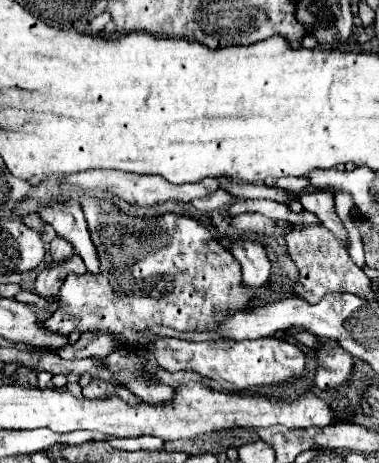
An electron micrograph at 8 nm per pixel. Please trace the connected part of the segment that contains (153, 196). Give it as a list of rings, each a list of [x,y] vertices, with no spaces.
[[[91,169],[91,171],[83,171],[83,173],[75,173],[69,177],[63,177],[65,183],[69,185],[79,185],[85,189],[103,189],[103,191],[113,191],[115,195],[119,195],[121,199],[125,199],[131,205],[137,207],[153,207],[157,203],[165,203],[165,201],[191,201],[197,197],[207,197],[211,193],[215,193],[219,189],[219,181],[217,179],[203,179],[199,183],[185,183],[185,185],[173,185],[167,183],[167,179],[159,177],[159,175],[135,175],[135,173],[123,173],[123,171],[99,171],[99,169]]]

